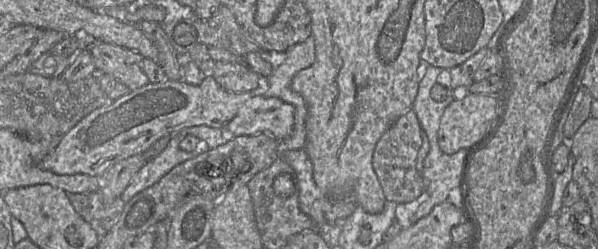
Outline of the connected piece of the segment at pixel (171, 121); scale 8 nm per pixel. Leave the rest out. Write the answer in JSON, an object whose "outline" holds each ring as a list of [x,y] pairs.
{"outline":[[[205,76],[199,85],[169,79],[160,83],[149,82],[85,116],[62,137],[55,149],[47,154],[38,166],[57,175],[80,173],[100,177],[115,163],[136,154],[143,154],[163,136],[199,125],[226,129],[234,136],[264,133],[276,140],[282,140],[293,130],[294,107],[279,98],[263,95],[259,89],[243,93],[227,91],[213,76]]]}

